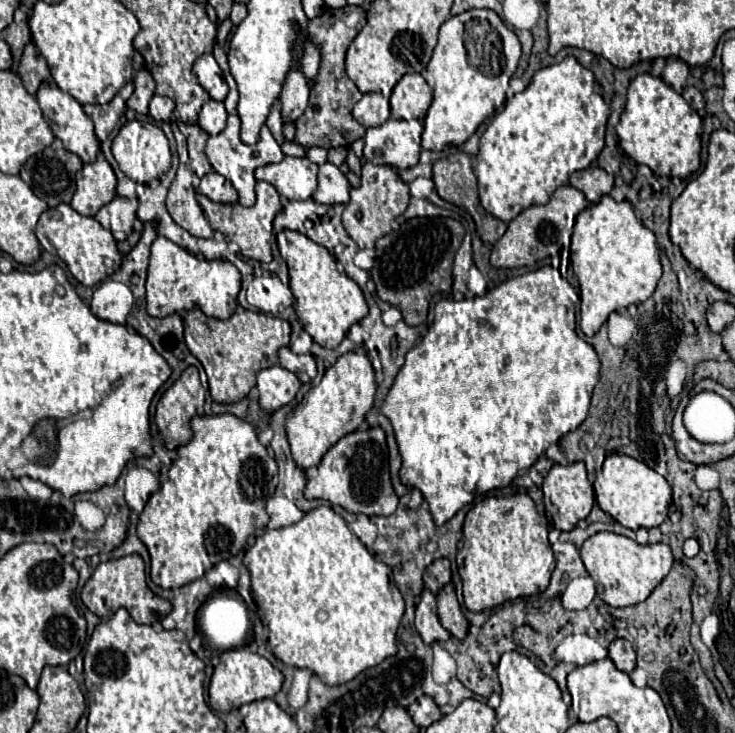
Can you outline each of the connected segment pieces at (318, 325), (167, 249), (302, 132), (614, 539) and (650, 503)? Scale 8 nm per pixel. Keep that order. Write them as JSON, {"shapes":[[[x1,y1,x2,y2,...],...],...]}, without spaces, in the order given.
{"shapes":[[[291,229,277,233,277,245,281,257,289,267,289,287,297,301,297,317,303,329,313,337,315,343,327,349,335,349,347,335,353,323,359,323,367,315,367,303,359,285,345,273,337,271,335,257,307,235]],[[157,237,151,245,147,269,147,313,151,317,167,317,199,307,207,317,229,319,237,307,241,289,241,273,231,261,197,259,187,249,175,245,165,237]],[[345,5,341,9,327,9,323,15,309,21,307,31,321,45,321,71,317,75,317,83,311,89,309,109,297,119,297,135,295,143,305,147,351,147,357,141,357,121,351,115,353,105,361,99,361,91,345,73,345,53,351,41,365,25,365,9,355,5]],[[601,531,589,537,589,541,585,541,585,545,581,547,581,559,585,563,587,573,597,585,597,595,611,607,627,607,645,601,673,565,669,545,639,545,629,537,615,535,609,531]],[[619,453,607,455,593,483,593,489,599,507,607,515,611,515,617,523,633,531,637,531,639,527,645,527,645,529,659,527,665,521,667,509,671,505,671,487,665,481,665,477,661,477,645,463,629,455,619,455]]]}

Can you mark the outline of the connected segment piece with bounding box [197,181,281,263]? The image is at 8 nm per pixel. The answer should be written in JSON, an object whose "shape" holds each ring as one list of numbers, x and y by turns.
{"shape":[[259,181,257,183,257,203,253,207,243,207,239,203,213,203,203,195,197,195,203,211,207,213,207,219,211,223,211,227,215,231,221,231,225,235,227,241,237,243,241,249,243,257,249,259,257,259,263,263,271,261,271,235,273,235,273,219,275,215,281,211,281,201,279,201,279,193,273,185]]}

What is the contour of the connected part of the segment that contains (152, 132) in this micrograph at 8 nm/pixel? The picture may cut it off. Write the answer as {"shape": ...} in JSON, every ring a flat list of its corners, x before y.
{"shape":[[129,121,123,125,119,135,113,141,113,157,119,163,121,171,137,183,137,179,157,179,163,173,169,171,171,167,171,151,169,151,169,141,165,133,153,125,153,123,143,123,143,121]]}

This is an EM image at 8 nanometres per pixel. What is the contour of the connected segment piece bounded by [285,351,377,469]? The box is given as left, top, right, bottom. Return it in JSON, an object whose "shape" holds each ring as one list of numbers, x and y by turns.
{"shape":[[355,351,341,355,337,363,325,371,321,383,305,395,303,403,299,403,293,415,287,419,285,427,295,463,301,469,315,467,331,445,335,445,343,435,355,431,363,423,367,411,373,407,375,389,377,383,373,377,373,365,367,355]]}

